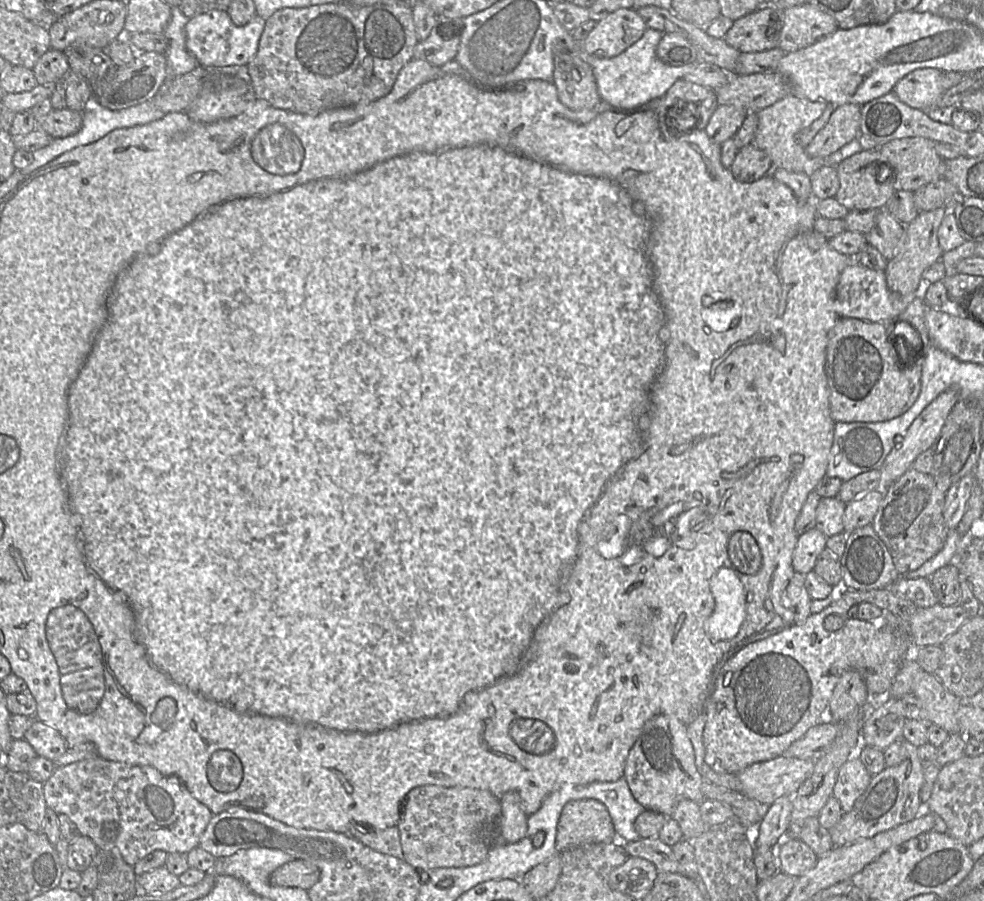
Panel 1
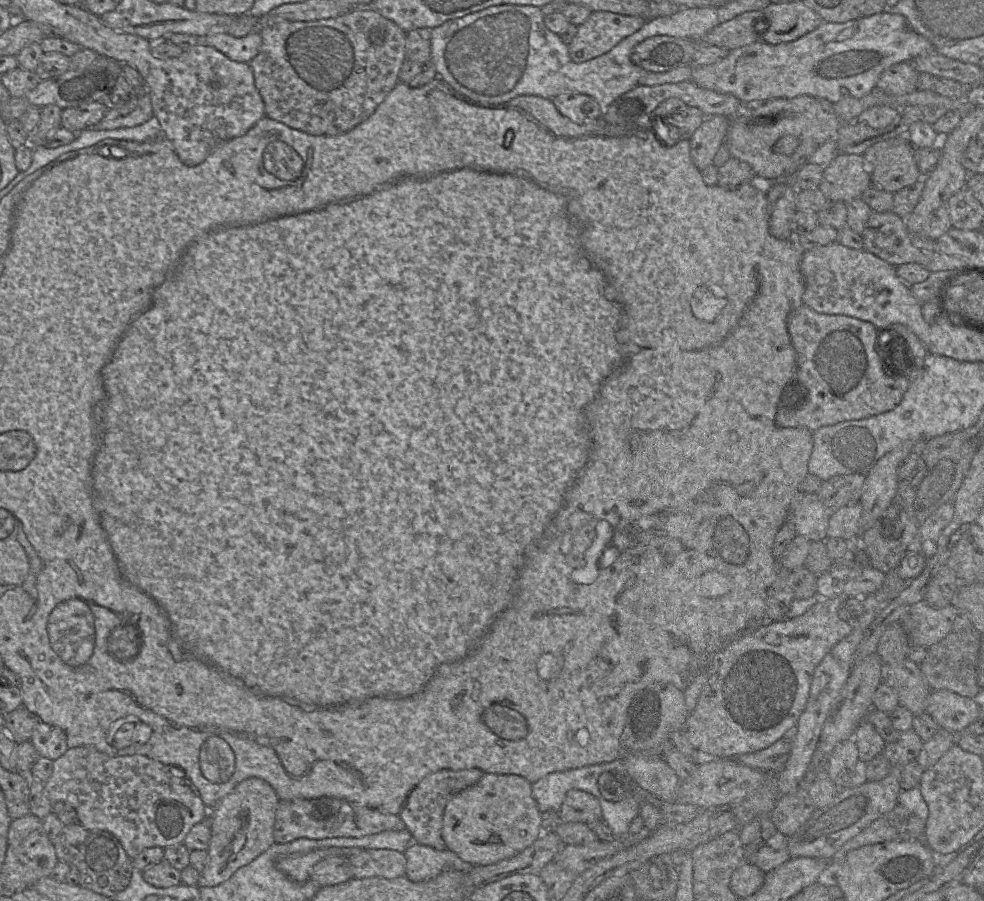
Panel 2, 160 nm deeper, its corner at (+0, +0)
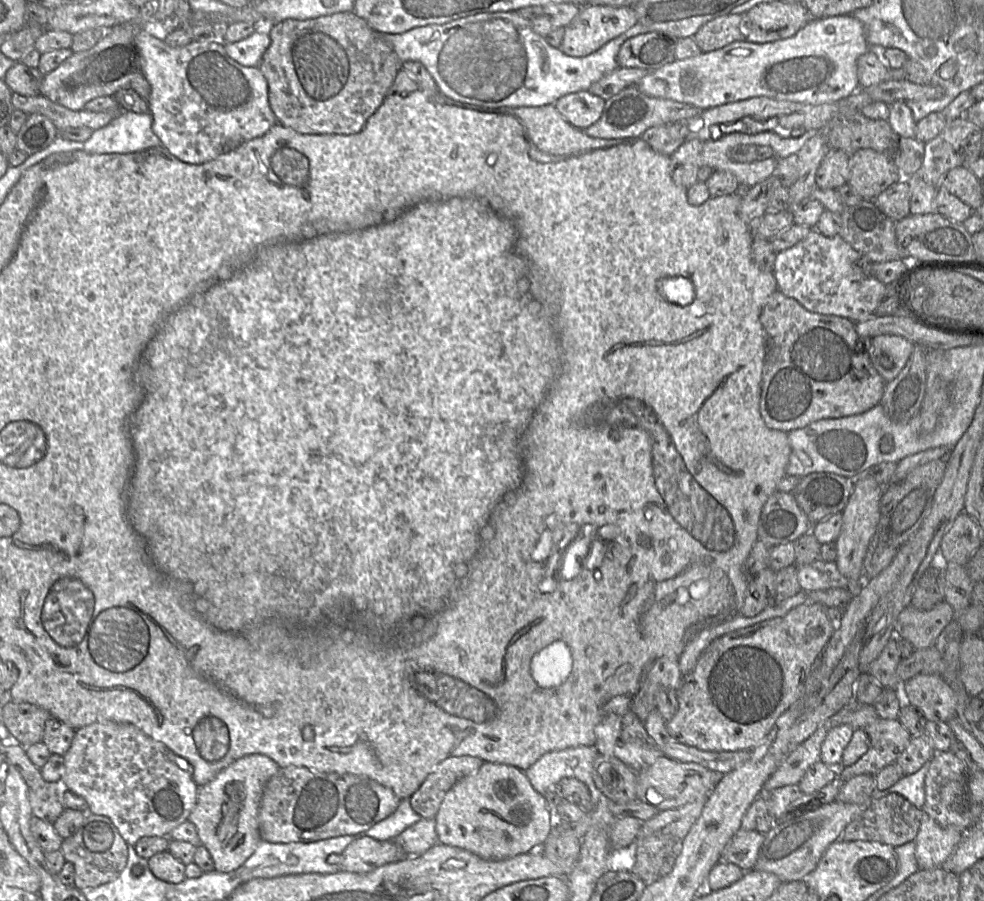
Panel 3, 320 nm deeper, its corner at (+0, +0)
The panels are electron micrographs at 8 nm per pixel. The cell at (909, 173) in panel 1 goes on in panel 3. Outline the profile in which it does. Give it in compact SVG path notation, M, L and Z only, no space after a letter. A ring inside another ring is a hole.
M872 149L849 154L848 184L864 199L873 200L892 184L903 179L894 163Z

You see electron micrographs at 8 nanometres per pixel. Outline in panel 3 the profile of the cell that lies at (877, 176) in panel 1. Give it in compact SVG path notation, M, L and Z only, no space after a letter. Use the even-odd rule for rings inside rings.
M830 150L816 172L816 186L821 189L836 189L846 184L849 178L849 154Z

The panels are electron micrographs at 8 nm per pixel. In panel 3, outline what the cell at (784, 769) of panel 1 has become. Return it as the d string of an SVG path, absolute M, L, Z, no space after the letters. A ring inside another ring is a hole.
M660 755L651 765L637 772L637 800L660 812L674 809L702 796L708 796L721 775L697 763L680 762Z

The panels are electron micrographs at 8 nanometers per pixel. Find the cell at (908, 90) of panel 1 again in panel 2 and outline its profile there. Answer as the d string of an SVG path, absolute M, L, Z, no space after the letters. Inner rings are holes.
M910 62L894 64L884 70L876 83L876 89L890 95L911 93L916 88L919 73Z

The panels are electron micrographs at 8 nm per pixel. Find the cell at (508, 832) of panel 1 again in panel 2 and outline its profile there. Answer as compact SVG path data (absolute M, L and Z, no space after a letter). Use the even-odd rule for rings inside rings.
M484 773L474 785L455 795L446 805L442 838L449 850L472 866L481 867L509 859L543 833L541 813L532 795L531 784L514 774Z

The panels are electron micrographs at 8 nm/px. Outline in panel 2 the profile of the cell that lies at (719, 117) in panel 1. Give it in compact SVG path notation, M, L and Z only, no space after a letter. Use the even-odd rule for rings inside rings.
M726 116L705 117L689 139L691 160L700 171L713 162L720 145L726 138L731 122L732 118Z

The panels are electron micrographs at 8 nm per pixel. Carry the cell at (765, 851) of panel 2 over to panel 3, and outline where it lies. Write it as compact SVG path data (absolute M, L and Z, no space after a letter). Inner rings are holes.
M739 829L723 849L721 861L733 863L744 872L754 869L764 834Z

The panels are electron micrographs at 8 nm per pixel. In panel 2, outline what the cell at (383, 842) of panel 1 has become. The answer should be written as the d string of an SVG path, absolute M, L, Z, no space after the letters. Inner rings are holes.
M333 797L278 801L274 825L275 843L288 843L301 838L322 840L334 837L360 838L384 831L406 828L398 815L382 812L355 802Z

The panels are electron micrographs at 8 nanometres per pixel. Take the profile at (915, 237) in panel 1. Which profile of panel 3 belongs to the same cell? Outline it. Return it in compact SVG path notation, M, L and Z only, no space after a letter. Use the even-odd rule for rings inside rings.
M938 135L925 143L925 152L919 175L938 188L945 175L953 168L965 165L950 143Z

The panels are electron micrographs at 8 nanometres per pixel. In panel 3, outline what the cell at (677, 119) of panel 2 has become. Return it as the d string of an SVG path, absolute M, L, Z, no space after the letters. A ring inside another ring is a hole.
M676 121L647 129L640 137L656 152L670 156L686 141L687 129Z

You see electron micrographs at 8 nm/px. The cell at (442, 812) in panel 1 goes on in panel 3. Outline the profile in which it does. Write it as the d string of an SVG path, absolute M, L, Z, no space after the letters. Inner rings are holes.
M474 756L450 757L427 775L420 788L410 797L412 809L424 819L433 819L447 792L463 777L475 773L484 763Z

